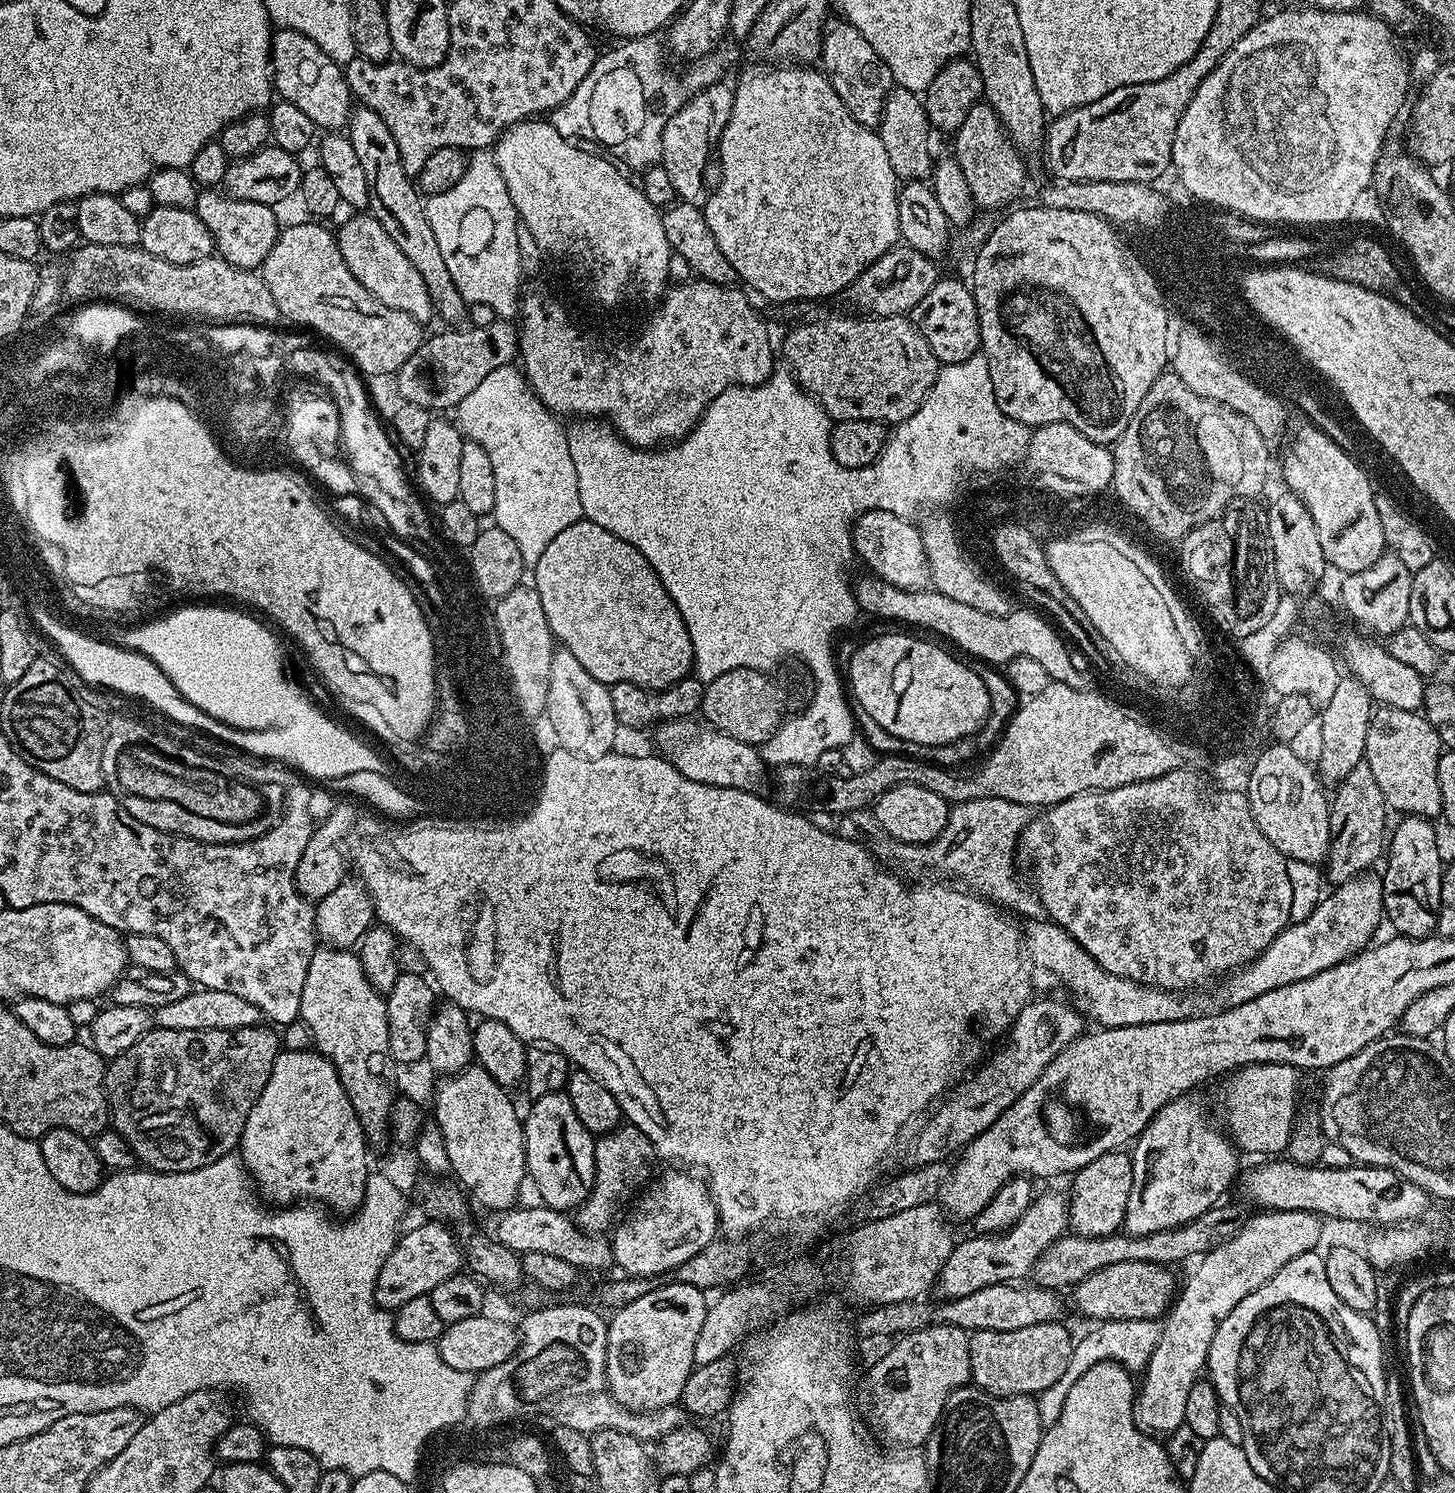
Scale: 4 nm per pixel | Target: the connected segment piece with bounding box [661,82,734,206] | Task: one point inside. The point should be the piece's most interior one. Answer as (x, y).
(691, 135)

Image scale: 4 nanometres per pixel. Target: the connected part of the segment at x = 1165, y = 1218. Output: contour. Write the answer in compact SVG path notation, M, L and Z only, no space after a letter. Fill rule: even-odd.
M1191 1095L1176 1097L1145 1126L1143 1132L1136 1137L1131 1149L1132 1181L1130 1182L1130 1198L1126 1202L1123 1231L1130 1236L1149 1236L1158 1230L1170 1230L1183 1224L1194 1222L1202 1214L1217 1207L1224 1196L1224 1191L1237 1179L1237 1149L1233 1141L1223 1131L1212 1128L1208 1121L1208 1112Z

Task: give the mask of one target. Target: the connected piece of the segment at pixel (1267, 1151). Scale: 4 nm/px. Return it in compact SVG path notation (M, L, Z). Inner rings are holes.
M1247 1064L1223 1081L1224 1084L1224 1120L1228 1123L1226 1132L1234 1141L1237 1149L1248 1152L1261 1152L1264 1158L1272 1158L1283 1153L1290 1142L1292 1124L1298 1115L1296 1095L1300 1092L1301 1073L1289 1064Z

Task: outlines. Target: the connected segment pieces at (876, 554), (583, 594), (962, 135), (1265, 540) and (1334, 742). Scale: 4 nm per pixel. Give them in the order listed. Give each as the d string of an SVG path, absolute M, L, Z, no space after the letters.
M886 510L863 512L852 526L852 546L857 557L864 559L871 575L890 582L895 588L924 588L929 583L928 559L924 553L924 537L921 529L912 525L911 519Z
M581 518L578 522L574 522L574 526L566 526L566 530L562 530L562 534L558 534L558 538L554 538L554 542L550 542L550 546L546 546L542 558L538 558L538 562L534 565L534 572L536 572L534 587L538 598L542 598L542 611L546 614L546 622L550 626L553 637L559 643L561 640L564 643L561 645L566 651L574 654L574 658L578 658L578 662L582 662L582 666L594 678L598 678L609 686L618 682L630 682L643 688L659 690L672 687L692 672L692 647L690 646L690 634L686 630L686 622L682 622L682 614L678 610L678 606L674 606L666 586L662 586L662 582L650 566L650 562L646 562L644 555L634 546L630 546L630 542L610 534L610 530L602 530L602 526L598 526L594 522Z
M986 102L975 104L970 114L966 114L966 122L962 122L960 129L955 132L954 140L956 161L958 166L962 166L962 174L966 174L970 194L981 209L1007 209L1011 200L1019 198L1020 191L1024 188L1025 157L1008 137L1004 131L1004 123L998 118L998 114L994 114L990 105Z
M1241 498L1224 509L1219 517L1222 530L1228 538L1230 552L1230 588L1232 588L1232 610L1236 620L1244 624L1244 620L1252 620L1262 606L1270 590L1281 588L1274 570L1274 550L1270 546L1268 533L1268 513L1265 505L1252 498Z
M1341 678L1330 702L1323 705L1321 712L1324 713L1318 716L1322 726L1322 752L1318 772L1325 781L1344 781L1348 772L1364 760L1366 734L1373 711L1374 701L1366 686L1354 678Z

